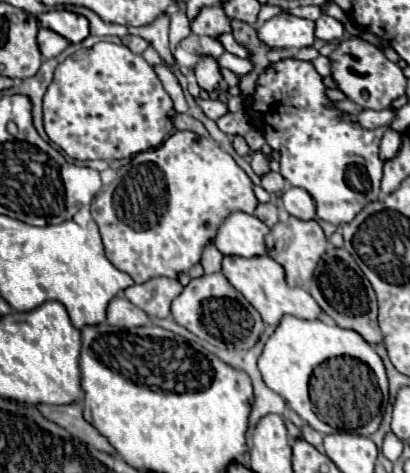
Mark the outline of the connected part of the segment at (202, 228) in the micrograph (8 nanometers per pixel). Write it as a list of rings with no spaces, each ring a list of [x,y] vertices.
[[[175,132],[157,150],[137,154],[127,166],[119,168],[115,180],[93,200],[91,216],[99,226],[109,262],[127,272],[137,284],[145,284],[157,276],[177,280],[181,274],[187,274],[201,262],[205,246],[213,242],[229,214],[253,214],[257,206],[253,182],[215,140],[201,138],[195,132]]]

